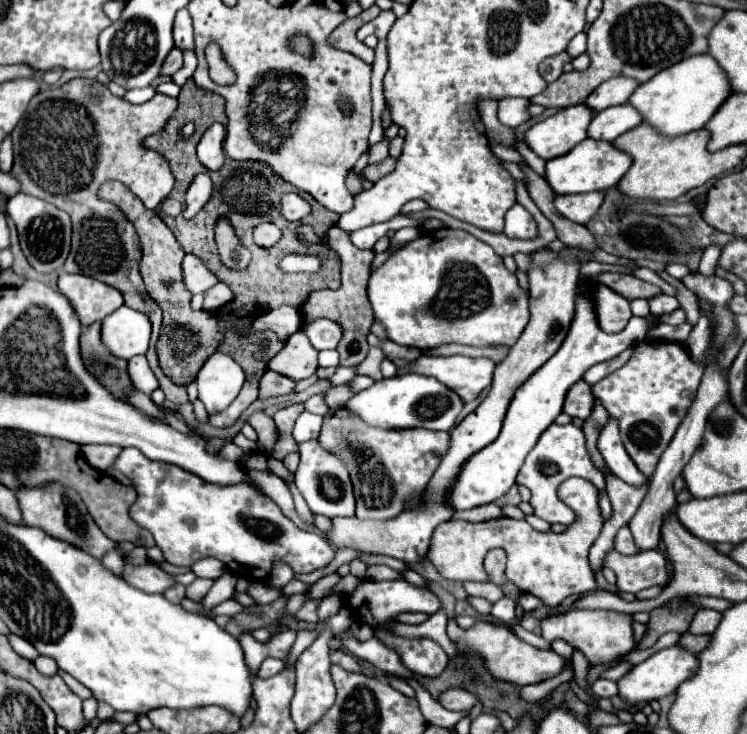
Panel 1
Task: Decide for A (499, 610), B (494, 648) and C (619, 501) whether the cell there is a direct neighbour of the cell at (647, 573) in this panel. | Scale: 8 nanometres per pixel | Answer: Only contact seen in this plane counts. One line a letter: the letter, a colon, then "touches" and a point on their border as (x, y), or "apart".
A: apart
B: apart
C: touches (604, 556)

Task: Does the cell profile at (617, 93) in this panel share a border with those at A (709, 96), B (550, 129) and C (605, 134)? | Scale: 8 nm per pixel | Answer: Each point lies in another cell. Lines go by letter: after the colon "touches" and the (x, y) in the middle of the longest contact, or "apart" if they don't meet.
A: touches (632, 92)
B: touches (588, 108)
C: touches (609, 107)

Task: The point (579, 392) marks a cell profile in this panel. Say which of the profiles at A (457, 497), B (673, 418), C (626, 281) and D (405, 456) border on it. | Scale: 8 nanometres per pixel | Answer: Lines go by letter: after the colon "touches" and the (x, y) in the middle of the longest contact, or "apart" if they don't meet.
A: touches (567, 391)
B: touches (592, 392)
C: apart
D: apart

